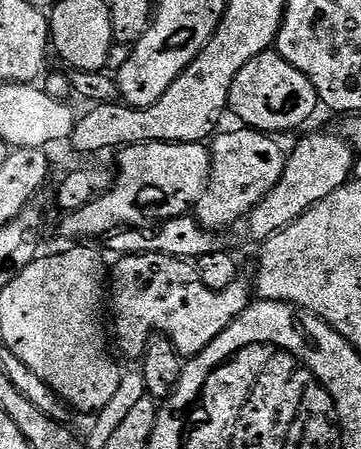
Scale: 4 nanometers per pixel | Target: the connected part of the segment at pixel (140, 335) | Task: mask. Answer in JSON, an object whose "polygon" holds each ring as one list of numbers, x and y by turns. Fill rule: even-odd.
{"polygon":[[159,251,123,255,117,262,112,267,108,307,110,303,118,347,134,361,145,355,152,333,171,339,175,351,183,357,199,355,228,329,228,325,232,325,232,321,241,317,252,302,251,284,249,287,245,281,239,281,223,291,213,291,200,281,200,273,193,262,162,255],[198,295,202,295,202,299,198,299]]}

